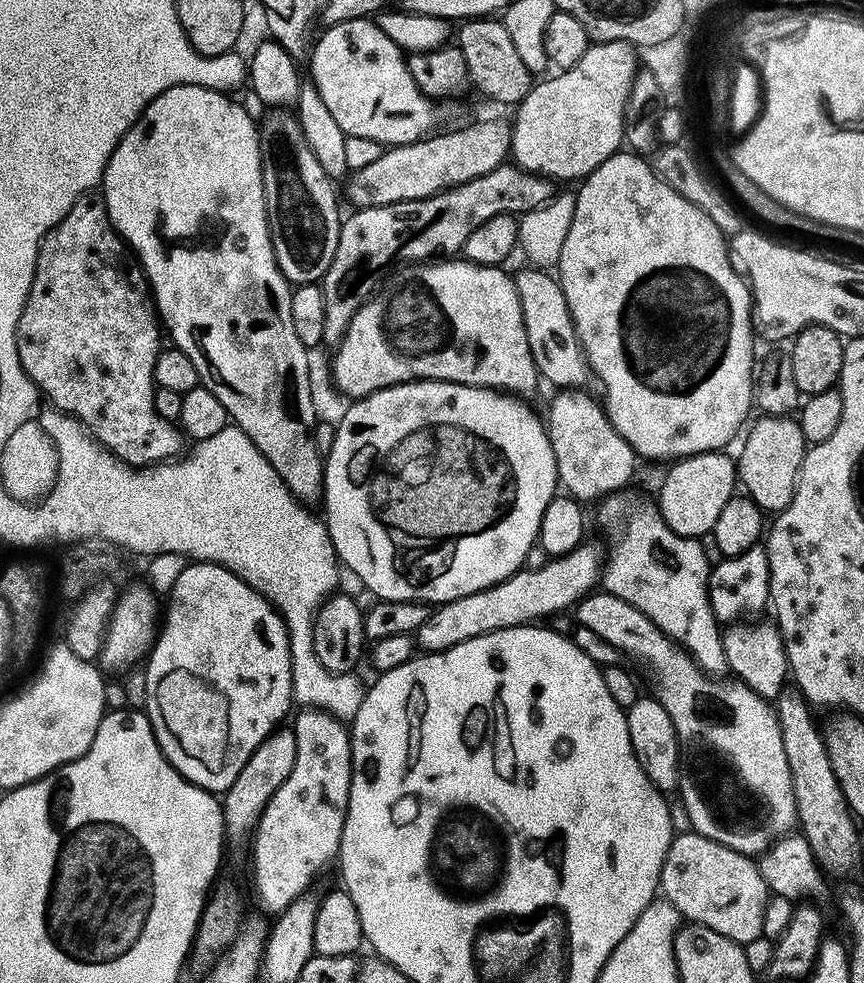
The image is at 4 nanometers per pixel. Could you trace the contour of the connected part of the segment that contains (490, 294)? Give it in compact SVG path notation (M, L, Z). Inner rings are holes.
M444 258L439 262L412 262L404 268L384 289L364 301L354 314L350 326L344 331L344 337L335 345L336 357L332 360L332 380L340 392L345 392L348 398L369 396L383 388L392 388L395 384L410 384L417 380L445 380L447 384L465 384L475 388L494 388L509 394L524 394L536 388L538 373L536 363L530 354L530 342L526 338L526 326L522 318L522 306L518 298L515 279L507 276L500 266L491 264L474 264L463 258Z

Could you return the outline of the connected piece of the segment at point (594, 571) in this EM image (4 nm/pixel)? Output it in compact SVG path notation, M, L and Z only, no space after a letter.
M582 542L574 550L564 556L549 559L548 563L540 568L525 567L512 576L507 576L489 588L478 590L474 594L466 594L462 598L454 598L454 602L446 602L432 608L430 618L422 622L422 626L414 633L414 644L421 653L441 652L458 646L458 642L466 642L470 638L478 638L490 634L494 630L503 628L518 628L540 622L543 616L555 617L557 612L571 609L573 605L584 599L589 592L597 587L602 576L602 548L596 544Z

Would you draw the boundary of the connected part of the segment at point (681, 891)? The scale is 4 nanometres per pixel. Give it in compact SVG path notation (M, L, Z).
M685 830L681 836L680 833L673 835L672 845L666 850L666 858L662 862L659 891L663 899L678 909L685 921L706 926L736 944L751 946L764 928L764 907L770 893L755 861L697 832Z

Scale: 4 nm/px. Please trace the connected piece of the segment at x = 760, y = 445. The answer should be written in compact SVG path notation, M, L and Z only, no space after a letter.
M765 416L759 417L759 421L751 428L740 454L736 456L737 477L743 486L745 493L768 514L775 514L786 510L786 506L793 497L796 485L797 472L807 452L808 445L802 434L800 423L797 419L787 416Z

